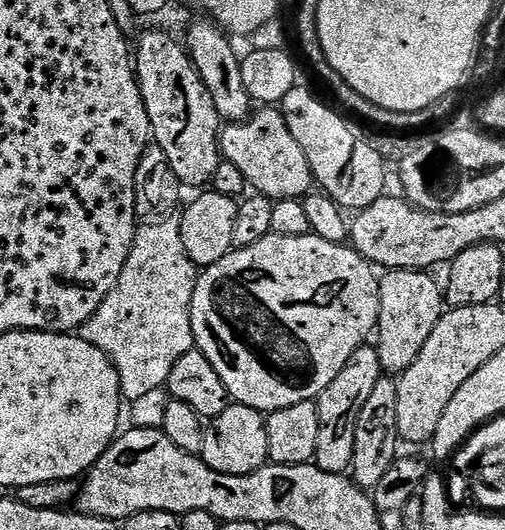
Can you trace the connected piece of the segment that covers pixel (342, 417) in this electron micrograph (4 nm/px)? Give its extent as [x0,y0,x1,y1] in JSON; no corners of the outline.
[315,344,382,474]

